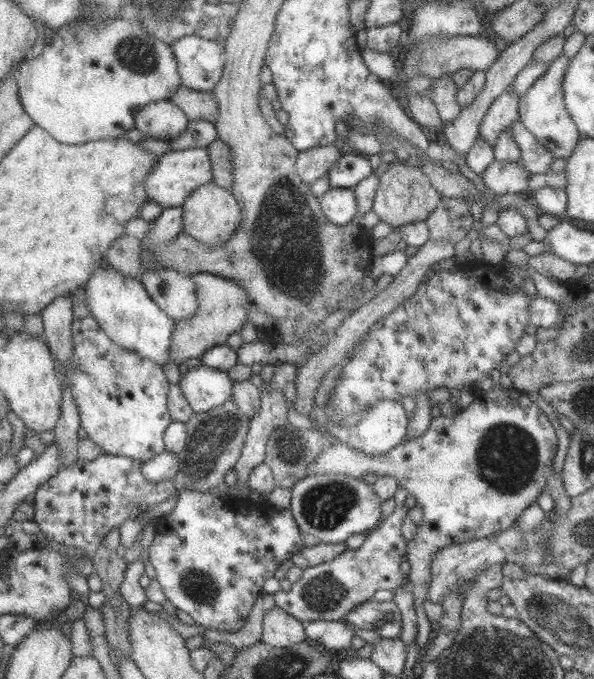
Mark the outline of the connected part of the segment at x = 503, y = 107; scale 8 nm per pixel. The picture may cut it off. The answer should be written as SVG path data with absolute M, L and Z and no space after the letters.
M510 86L490 105L479 126L479 136L489 146L494 147L501 132L519 119L519 100Z

